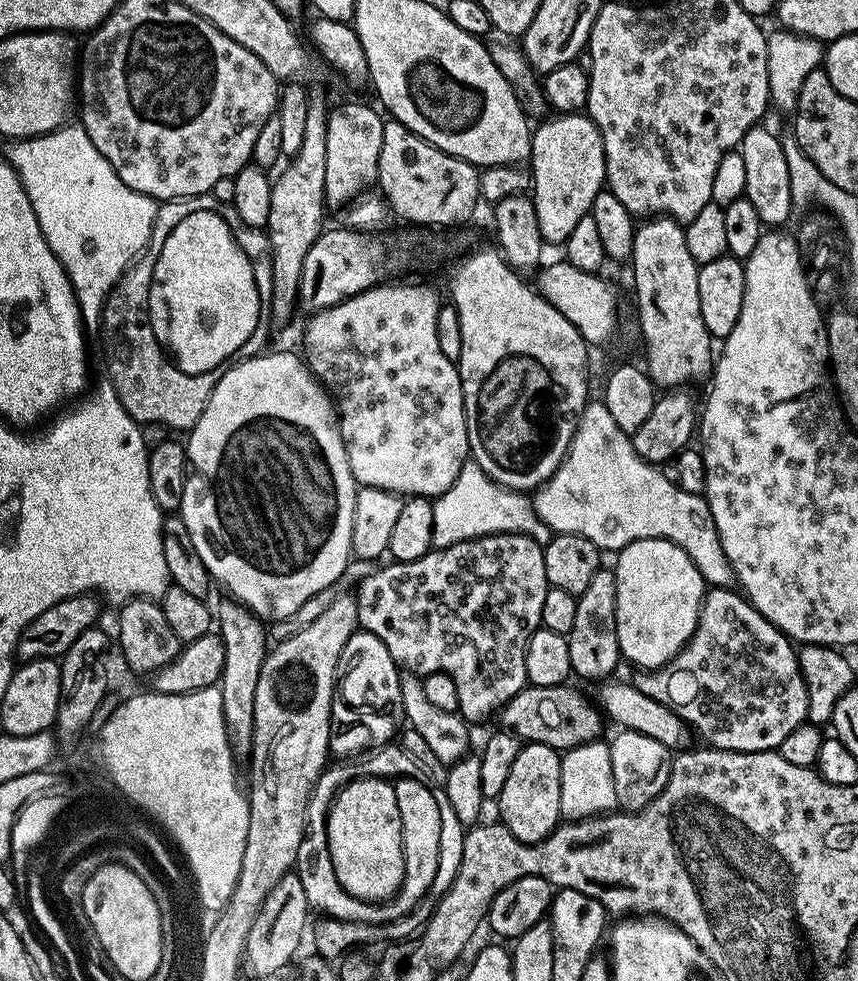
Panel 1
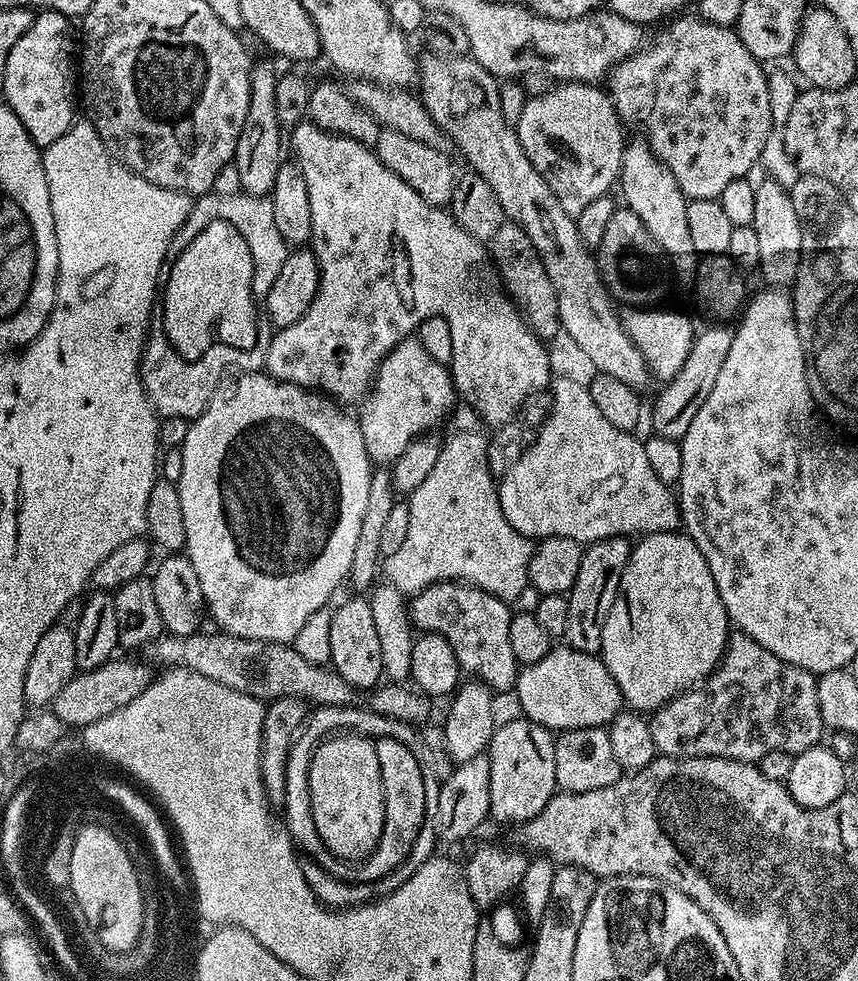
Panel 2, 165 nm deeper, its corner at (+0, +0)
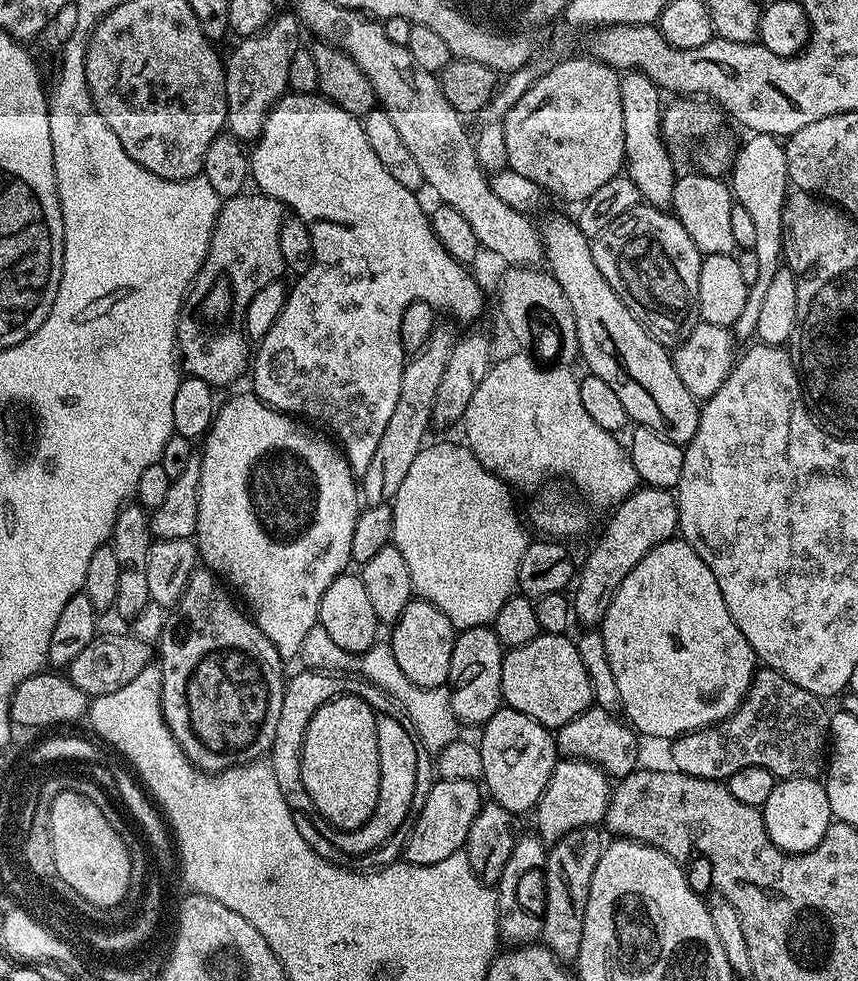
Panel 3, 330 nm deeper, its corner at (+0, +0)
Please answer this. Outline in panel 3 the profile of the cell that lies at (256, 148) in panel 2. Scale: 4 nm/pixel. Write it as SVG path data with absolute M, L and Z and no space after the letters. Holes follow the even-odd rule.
M277 15L255 36L245 36L240 45L226 56L226 102L228 103L227 131L242 142L255 142L262 134L268 112L288 92L290 58L294 58L301 43L302 25L295 15Z

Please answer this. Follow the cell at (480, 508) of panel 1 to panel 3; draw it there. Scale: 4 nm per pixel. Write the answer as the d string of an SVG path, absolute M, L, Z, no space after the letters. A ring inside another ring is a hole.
M440 442L421 448L390 502L394 514L391 543L406 558L413 593L438 606L457 630L491 625L498 610L517 591L518 566L522 554L526 554L530 536L524 533L525 525L522 520L520 525L516 517L511 494L509 485L496 473L485 470L467 445Z

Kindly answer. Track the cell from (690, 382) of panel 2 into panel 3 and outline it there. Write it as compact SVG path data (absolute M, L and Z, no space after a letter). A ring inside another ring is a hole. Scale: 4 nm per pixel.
M759 134L749 135L749 140L744 145L739 145L736 153L736 161L732 164L730 173L730 187L735 203L742 206L742 210L750 213L750 219L754 222L755 241L751 251L758 254L758 282L754 282L748 290L746 306L742 310L738 322L734 325L734 336L737 341L751 341L756 334L758 318L760 317L762 301L766 298L766 286L770 286L770 278L782 267L782 257L784 254L784 223L782 214L784 213L784 201L790 195L790 181L786 170L786 154L783 143L775 136L761 136Z

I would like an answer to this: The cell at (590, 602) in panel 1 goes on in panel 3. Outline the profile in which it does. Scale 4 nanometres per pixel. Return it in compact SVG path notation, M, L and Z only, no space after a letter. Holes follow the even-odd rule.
M637 487L627 500L616 505L609 516L612 517L604 533L589 550L584 564L582 560L579 565L578 579L574 584L576 596L571 597L575 619L579 623L581 620L584 626L603 625L606 610L610 610L610 602L614 594L618 594L618 586L622 586L622 578L626 578L626 574L630 574L630 570L634 570L634 566L638 566L654 546L673 539L680 527L676 498L667 488Z

